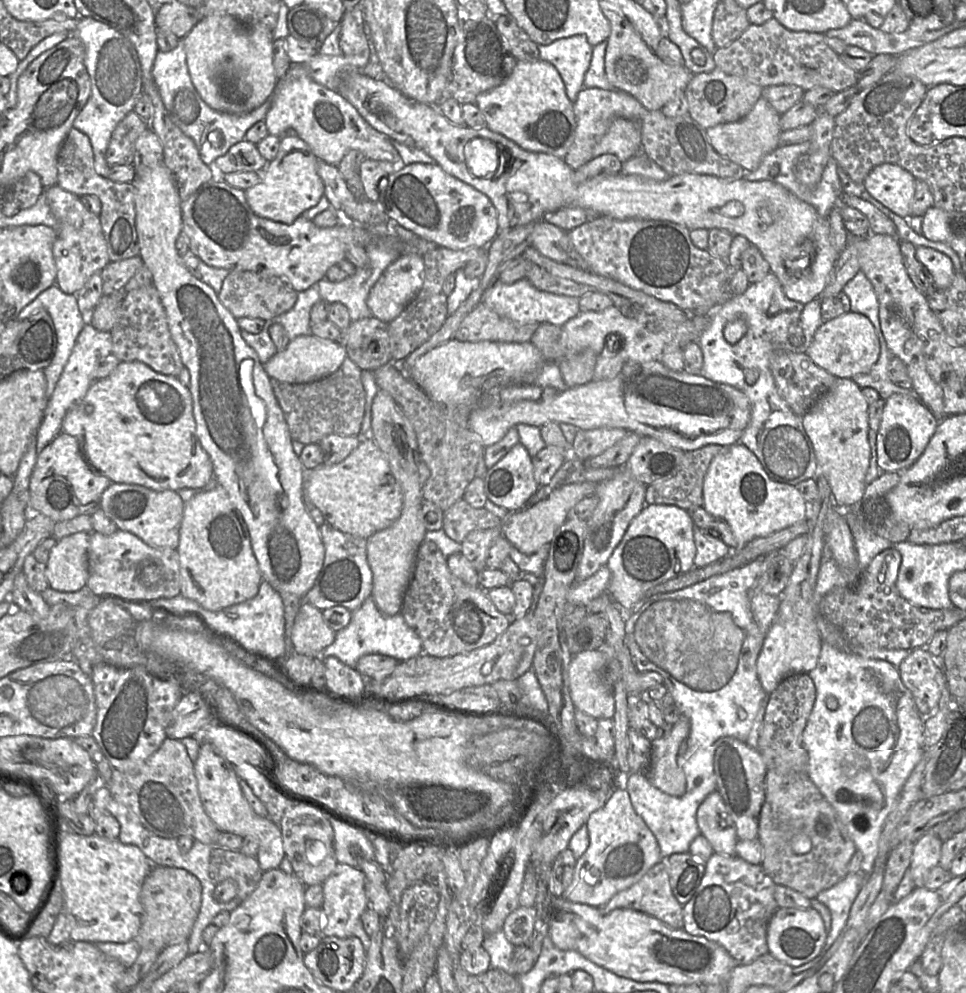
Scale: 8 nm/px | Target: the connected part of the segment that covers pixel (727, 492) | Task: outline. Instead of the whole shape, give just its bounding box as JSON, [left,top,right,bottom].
[703,441,808,546]

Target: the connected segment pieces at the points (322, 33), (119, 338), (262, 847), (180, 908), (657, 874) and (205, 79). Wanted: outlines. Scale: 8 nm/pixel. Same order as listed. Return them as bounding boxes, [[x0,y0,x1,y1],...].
[[287,4,336,50],[110,284,184,377],[194,743,285,871],[134,866,201,951],[597,859,683,928],[181,12,277,113]]

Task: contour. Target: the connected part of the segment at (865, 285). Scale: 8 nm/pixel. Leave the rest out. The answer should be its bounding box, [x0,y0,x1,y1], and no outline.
[843,269,882,332]

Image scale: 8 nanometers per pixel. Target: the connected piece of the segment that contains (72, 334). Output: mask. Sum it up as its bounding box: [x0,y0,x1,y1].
[17,284,88,398]

